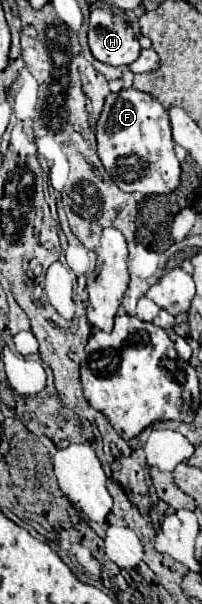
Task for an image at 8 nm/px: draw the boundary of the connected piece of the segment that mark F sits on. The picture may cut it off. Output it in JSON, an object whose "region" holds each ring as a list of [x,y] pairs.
{"region":[[[122,89],[118,95],[112,93],[106,99],[104,111],[98,119],[96,139],[98,139],[98,157],[104,169],[110,173],[110,177],[116,181],[116,185],[122,191],[142,193],[142,195],[160,195],[160,193],[170,193],[180,185],[180,161],[174,153],[170,117],[166,113],[166,107],[158,99],[150,97],[148,93],[142,93],[138,89]]]}

